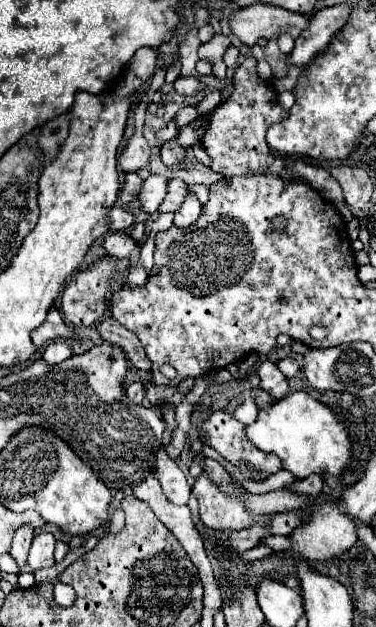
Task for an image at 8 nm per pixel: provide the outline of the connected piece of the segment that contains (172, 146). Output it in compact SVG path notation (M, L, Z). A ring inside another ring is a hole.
M168 141L160 147L160 157L164 165L178 165L184 157L184 149L176 141Z

